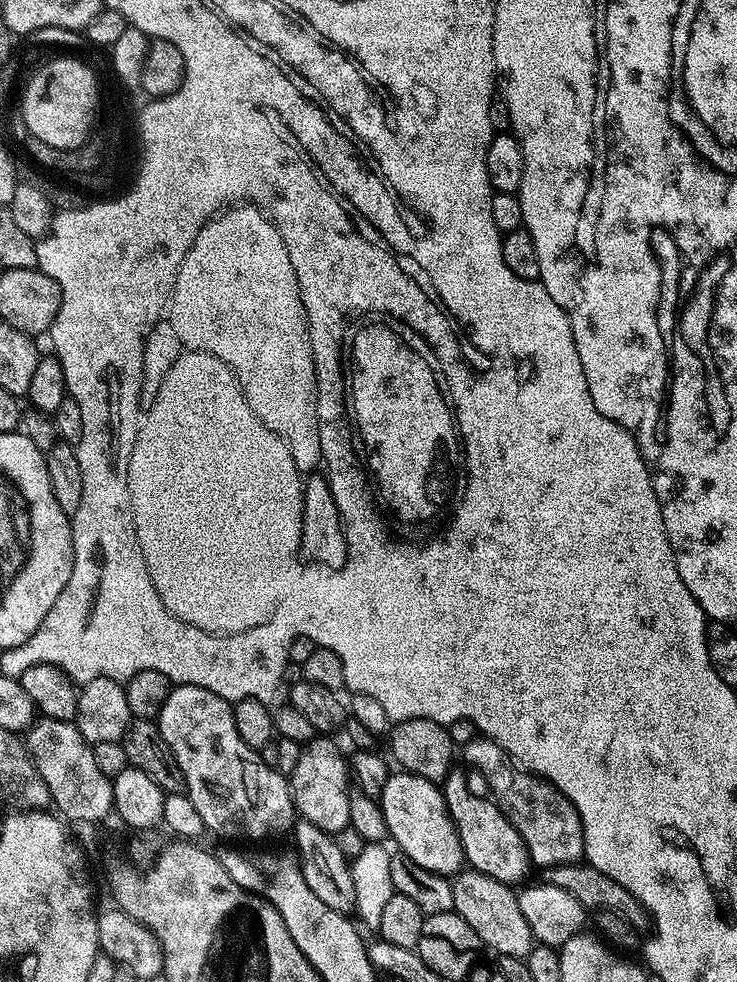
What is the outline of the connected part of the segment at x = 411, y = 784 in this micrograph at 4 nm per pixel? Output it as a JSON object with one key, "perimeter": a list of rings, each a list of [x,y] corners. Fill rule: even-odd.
{"perimeter":[[[403,770],[389,775],[386,790],[380,795],[380,809],[386,818],[391,843],[405,852],[418,866],[437,872],[439,876],[455,877],[466,861],[458,830],[444,801],[444,793],[433,781]]]}

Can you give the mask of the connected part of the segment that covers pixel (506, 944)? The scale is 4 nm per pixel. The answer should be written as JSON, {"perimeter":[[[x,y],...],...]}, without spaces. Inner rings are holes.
{"perimeter":[[[464,870],[452,880],[452,889],[454,910],[466,918],[485,949],[493,948],[494,953],[499,955],[527,957],[534,941],[530,925],[518,906],[518,892],[513,885],[498,882],[498,878],[490,878],[481,872]]]}

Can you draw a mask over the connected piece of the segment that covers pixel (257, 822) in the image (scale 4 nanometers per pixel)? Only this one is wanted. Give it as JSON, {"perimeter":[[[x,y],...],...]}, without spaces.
{"perimeter":[[[178,684],[166,698],[158,723],[166,746],[174,750],[174,758],[182,766],[186,794],[198,814],[202,814],[209,833],[264,840],[267,836],[282,835],[297,823],[289,777],[266,766],[259,751],[242,742],[229,701],[210,694],[210,690],[202,690],[202,686]]]}

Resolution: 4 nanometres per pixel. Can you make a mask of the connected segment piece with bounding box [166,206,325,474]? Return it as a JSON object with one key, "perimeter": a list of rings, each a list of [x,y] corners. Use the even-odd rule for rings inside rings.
{"perimeter":[[[232,206],[227,210],[221,211],[219,215],[208,221],[204,228],[198,234],[198,238],[192,239],[190,250],[184,253],[184,261],[178,270],[178,278],[174,282],[174,290],[170,293],[170,307],[167,309],[166,316],[171,321],[174,332],[178,334],[183,347],[194,352],[205,352],[230,366],[250,410],[290,450],[294,458],[294,466],[301,473],[308,474],[308,471],[314,469],[325,459],[325,452],[322,450],[320,434],[318,432],[318,410],[316,409],[316,371],[314,370],[314,354],[310,346],[310,330],[308,329],[308,319],[306,310],[302,306],[302,298],[298,290],[298,278],[296,277],[296,268],[290,263],[290,254],[288,253],[288,244],[282,242],[282,234],[279,228],[275,228],[272,221],[255,206]]]}

